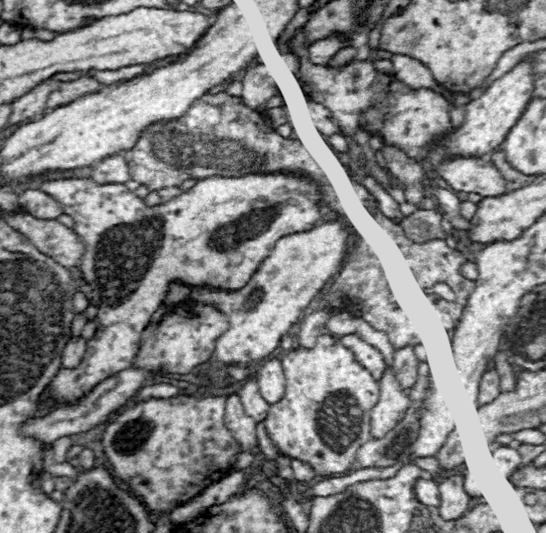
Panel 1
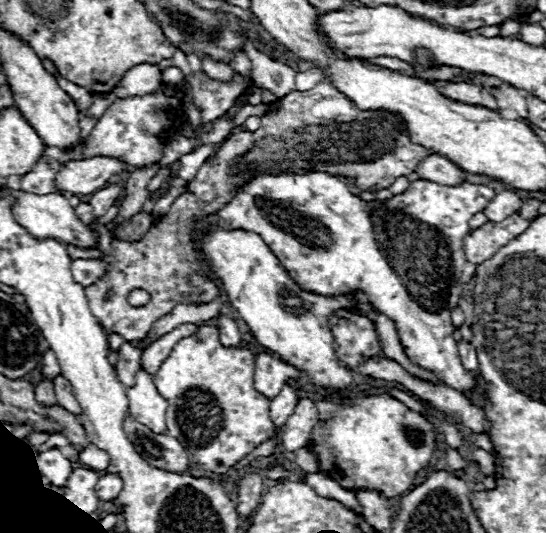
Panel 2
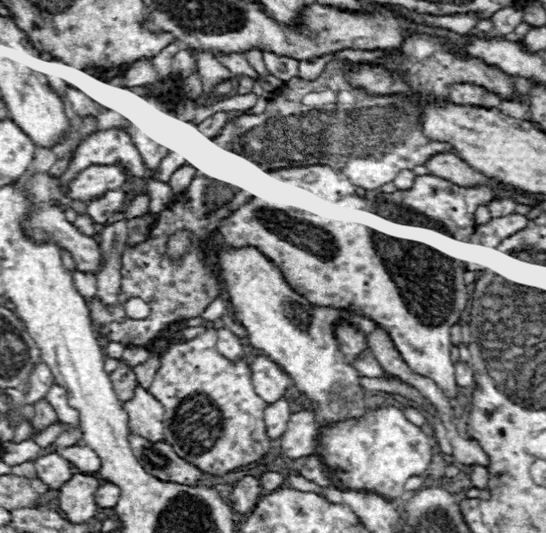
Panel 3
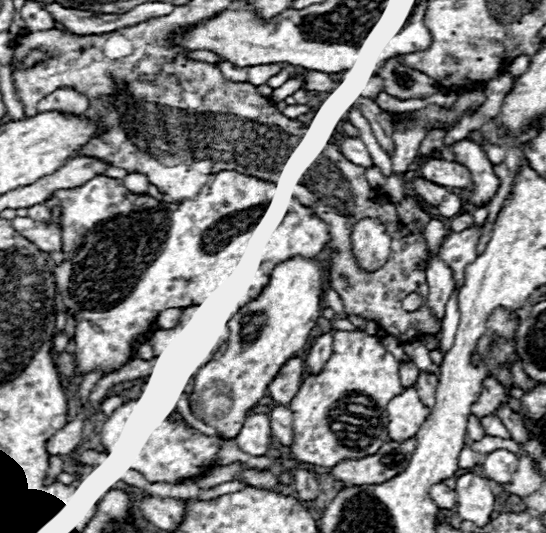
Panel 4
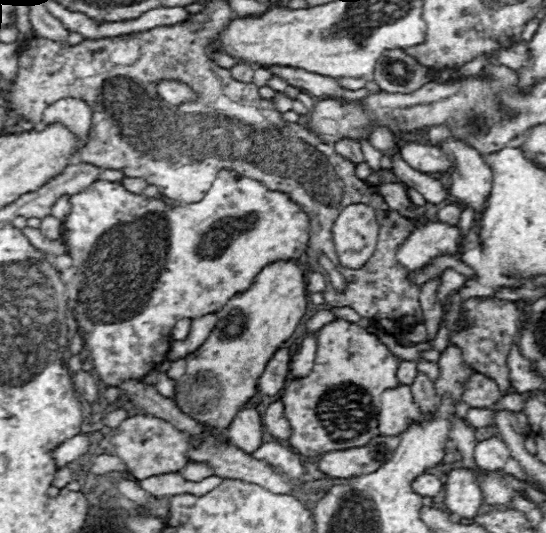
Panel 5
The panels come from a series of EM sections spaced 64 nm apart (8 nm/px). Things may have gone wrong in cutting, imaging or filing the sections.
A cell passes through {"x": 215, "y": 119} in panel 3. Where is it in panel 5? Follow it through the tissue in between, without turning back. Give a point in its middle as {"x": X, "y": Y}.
{"x": 346, "y": 148}

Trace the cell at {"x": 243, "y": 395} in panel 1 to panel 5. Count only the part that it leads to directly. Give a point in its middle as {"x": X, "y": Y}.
{"x": 274, "y": 419}

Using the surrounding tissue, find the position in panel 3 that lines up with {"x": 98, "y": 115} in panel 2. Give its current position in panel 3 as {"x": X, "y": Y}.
{"x": 95, "y": 124}

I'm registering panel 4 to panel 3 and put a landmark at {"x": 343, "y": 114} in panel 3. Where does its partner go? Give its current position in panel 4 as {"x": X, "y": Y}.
{"x": 203, "y": 119}

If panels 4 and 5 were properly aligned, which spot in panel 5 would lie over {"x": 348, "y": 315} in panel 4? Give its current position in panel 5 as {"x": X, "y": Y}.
{"x": 337, "y": 307}

